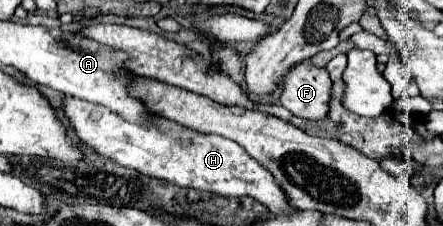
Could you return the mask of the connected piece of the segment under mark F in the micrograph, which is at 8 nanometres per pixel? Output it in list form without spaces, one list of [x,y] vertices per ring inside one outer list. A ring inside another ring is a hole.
[[[302,62],[284,76],[280,102],[294,116],[314,122],[324,120],[324,116],[330,112],[330,98],[332,80],[326,68],[310,68]]]

